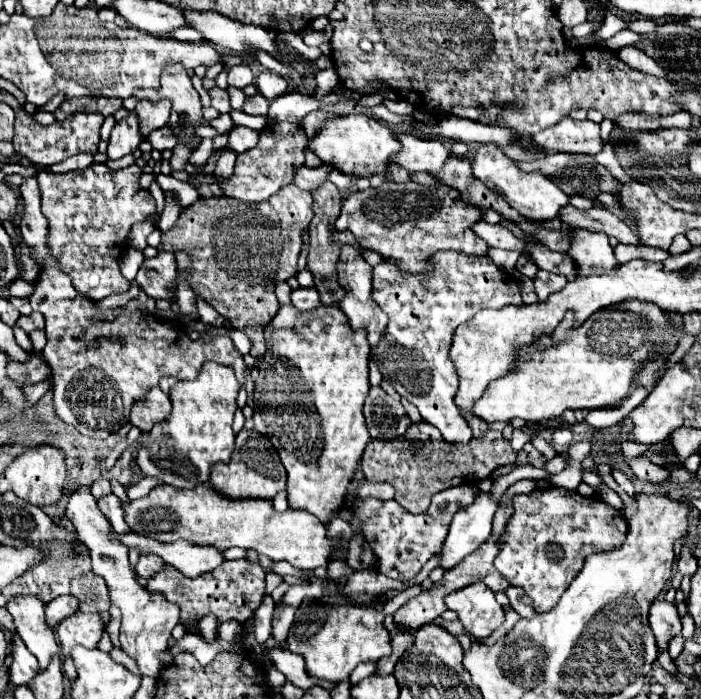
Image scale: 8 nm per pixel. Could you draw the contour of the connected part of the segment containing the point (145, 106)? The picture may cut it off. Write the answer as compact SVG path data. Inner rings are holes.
M139 100L137 102L137 116L141 122L141 136L147 136L149 132L161 128L168 123L172 104L169 100L159 102L149 102L149 100Z

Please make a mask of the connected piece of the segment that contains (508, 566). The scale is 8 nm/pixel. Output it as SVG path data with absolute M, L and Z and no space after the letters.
M553 486L537 488L531 494L515 494L513 504L515 512L503 530L495 568L511 586L525 590L537 612L551 610L559 602L589 554L617 550L625 542L627 520L623 512L599 498L585 498L579 492Z

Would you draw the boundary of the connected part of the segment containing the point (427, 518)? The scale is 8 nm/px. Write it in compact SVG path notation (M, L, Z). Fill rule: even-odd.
M461 484L435 494L429 510L417 516L407 512L395 500L377 500L377 498L357 498L353 502L353 512L361 520L361 530L365 540L371 544L373 552L379 558L379 570L389 578L411 580L417 576L419 568L431 556L441 552L453 514L465 506L471 506L473 498L475 498L473 488Z

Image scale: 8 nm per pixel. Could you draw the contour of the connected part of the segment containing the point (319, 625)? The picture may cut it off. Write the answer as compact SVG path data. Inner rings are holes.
M305 598L289 630L287 646L307 662L307 672L317 678L341 682L349 678L361 662L377 662L391 654L391 636L383 626L383 612L359 606L347 606L339 602L325 602L323 598Z

